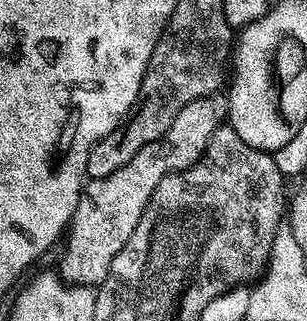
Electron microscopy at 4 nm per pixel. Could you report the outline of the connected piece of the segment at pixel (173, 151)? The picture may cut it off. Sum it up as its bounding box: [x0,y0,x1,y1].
[57,93,229,288]

